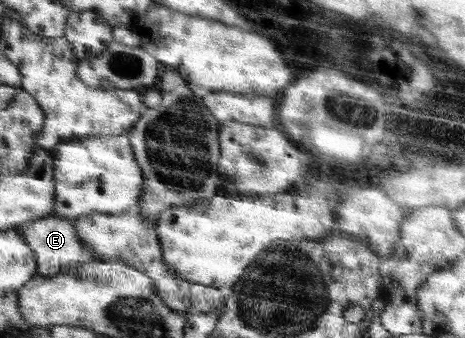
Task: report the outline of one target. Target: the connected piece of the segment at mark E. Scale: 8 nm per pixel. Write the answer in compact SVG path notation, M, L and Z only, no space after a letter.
M43 217L43 219L35 219L29 223L19 223L17 230L21 230L23 238L28 241L30 249L35 253L37 260L37 274L43 277L55 277L59 273L67 273L77 267L77 265L85 265L85 263L97 263L100 261L95 253L79 238L75 224L67 218Z

